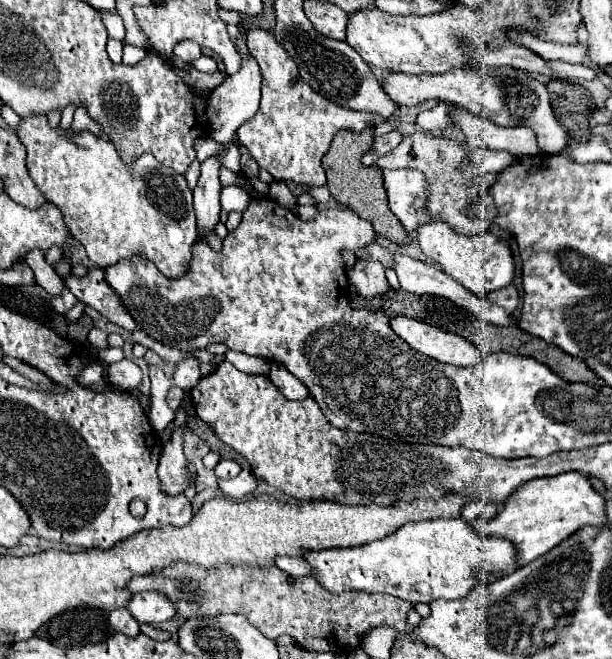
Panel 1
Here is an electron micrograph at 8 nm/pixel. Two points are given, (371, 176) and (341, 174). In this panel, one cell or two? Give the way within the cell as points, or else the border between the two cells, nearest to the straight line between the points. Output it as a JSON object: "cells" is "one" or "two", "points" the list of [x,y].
{"cells":"one","points":[[356,175]]}

